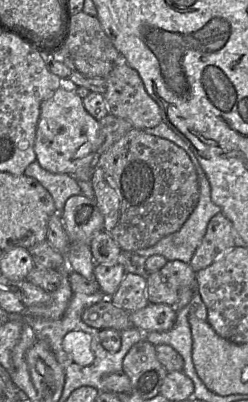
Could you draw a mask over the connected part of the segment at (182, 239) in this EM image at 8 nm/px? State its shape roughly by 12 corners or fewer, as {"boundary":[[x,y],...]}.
{"boundary":[[161,122],[143,130],[168,139],[188,154],[198,175],[195,209],[177,232],[136,253],[190,264],[210,219],[221,208],[189,146]]}

